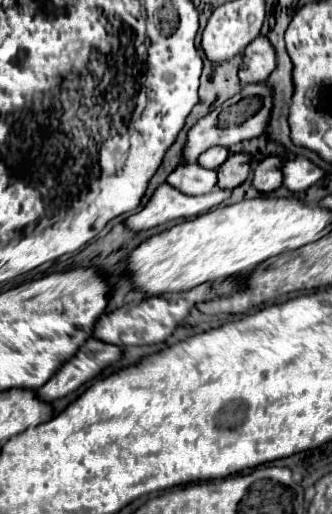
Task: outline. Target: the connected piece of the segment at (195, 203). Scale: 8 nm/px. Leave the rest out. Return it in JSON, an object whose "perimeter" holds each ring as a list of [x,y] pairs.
{"perimeter":[[[161,183],[149,197],[147,205],[139,213],[129,215],[123,223],[131,231],[143,231],[143,229],[151,229],[151,227],[163,225],[173,219],[197,217],[197,215],[209,211],[211,207],[221,205],[229,195],[231,195],[231,191],[217,187],[211,193],[193,197],[193,195],[185,195],[185,193],[177,191],[169,183]]]}

